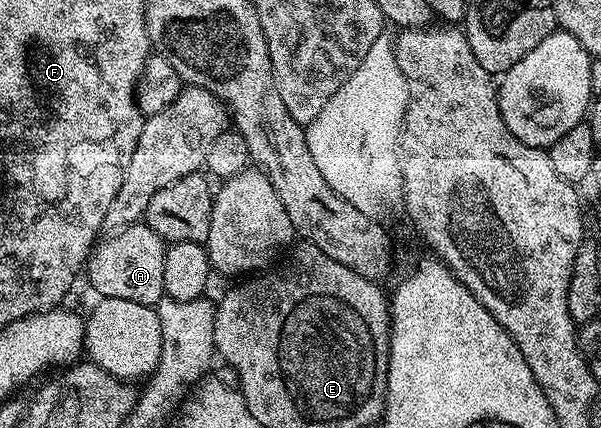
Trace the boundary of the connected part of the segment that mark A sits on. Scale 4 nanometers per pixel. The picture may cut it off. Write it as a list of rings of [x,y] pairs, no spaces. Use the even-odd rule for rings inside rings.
[[[139,222],[123,233],[108,236],[104,241],[105,244],[102,242],[90,254],[87,264],[89,283],[98,291],[97,295],[156,305],[165,295],[165,240],[158,237],[144,222]]]

